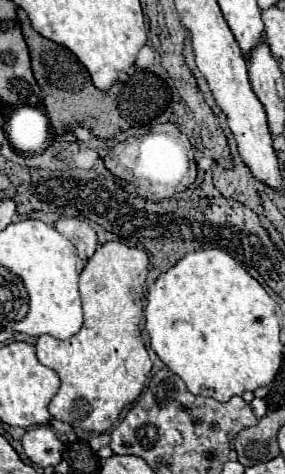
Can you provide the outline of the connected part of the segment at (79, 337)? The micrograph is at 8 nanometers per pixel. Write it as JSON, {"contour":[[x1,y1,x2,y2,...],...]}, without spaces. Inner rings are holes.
{"contour":[[117,241,101,245,79,277,85,309,83,327,65,341,51,335,37,339,37,359,51,367,61,381,57,395,49,403,53,419,71,427,105,433,117,423,123,407,131,405,143,391,151,371,151,359,139,331,147,271,149,257,145,251]]}

